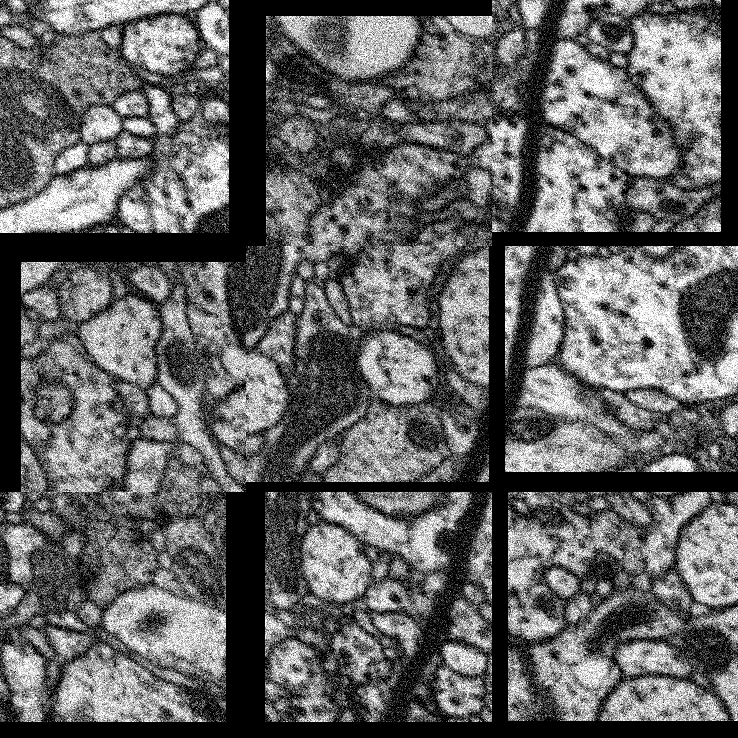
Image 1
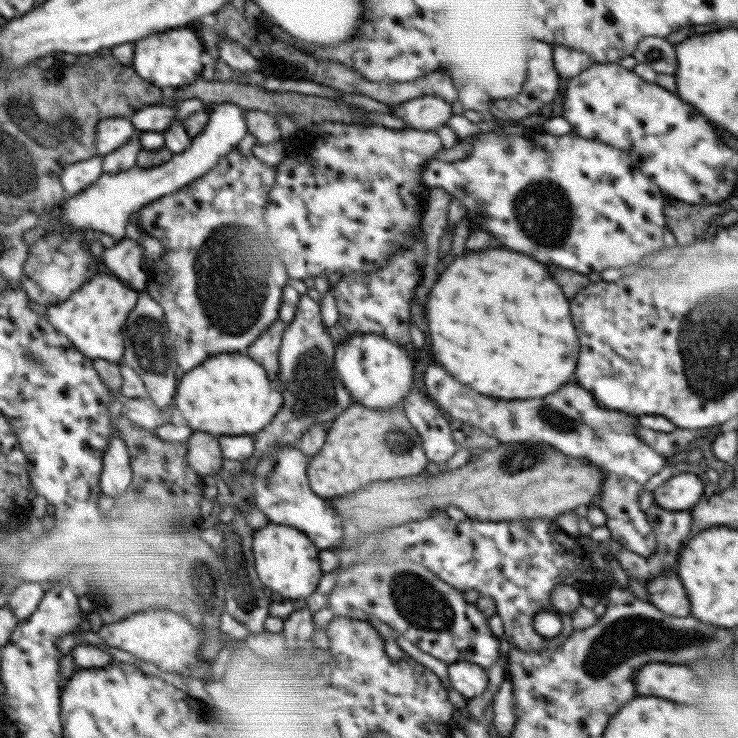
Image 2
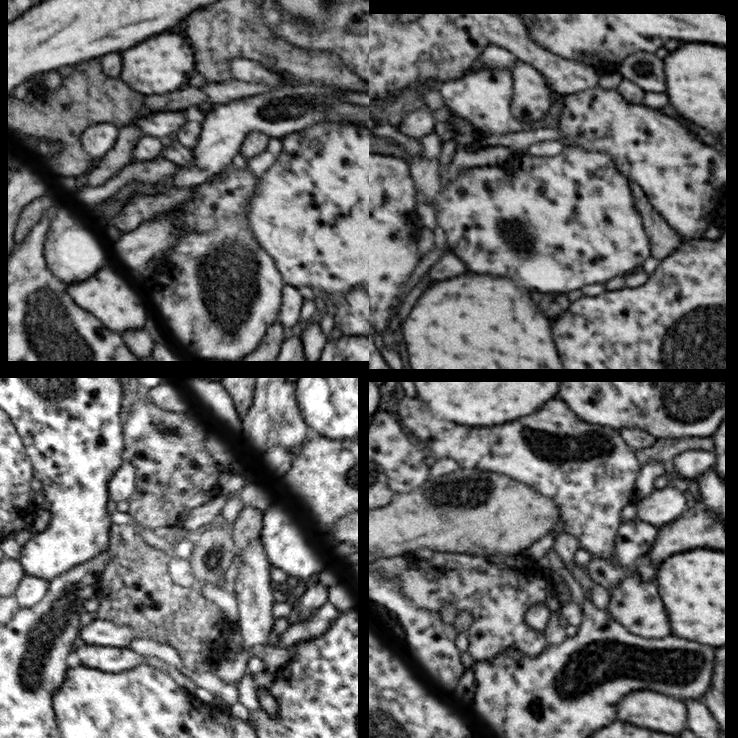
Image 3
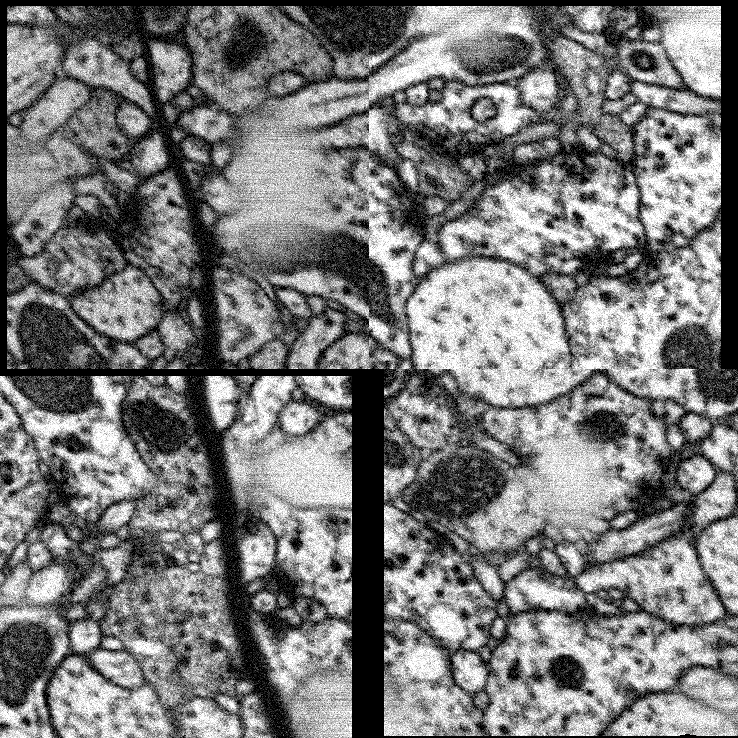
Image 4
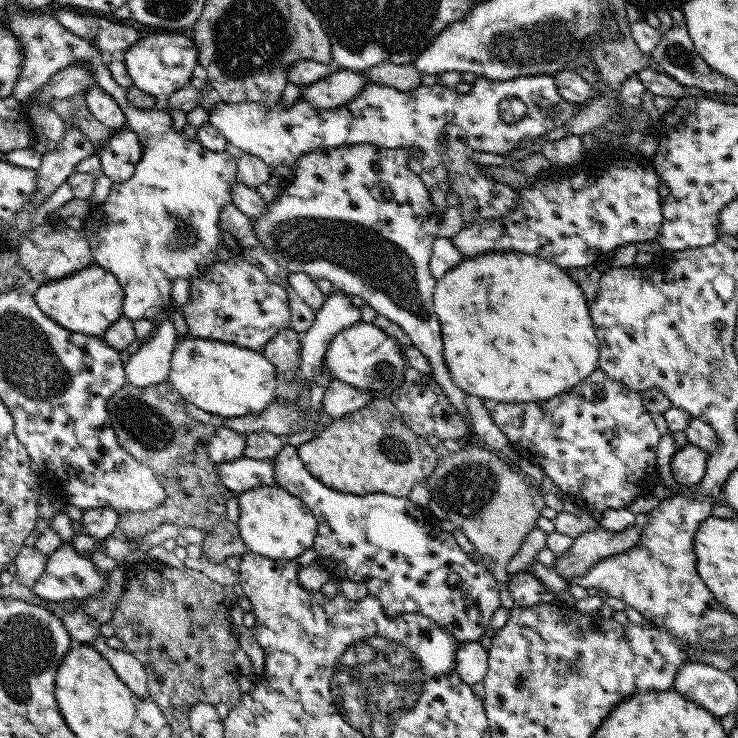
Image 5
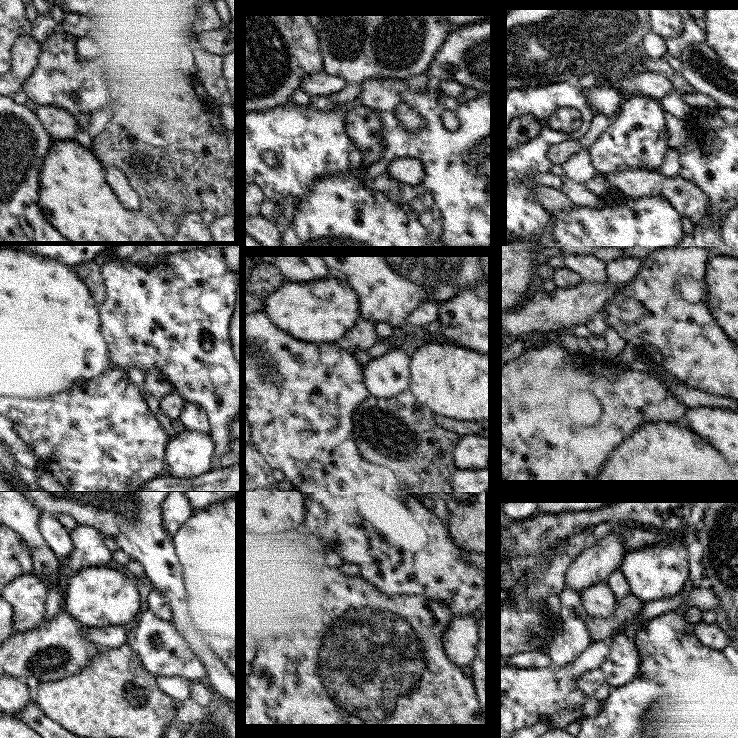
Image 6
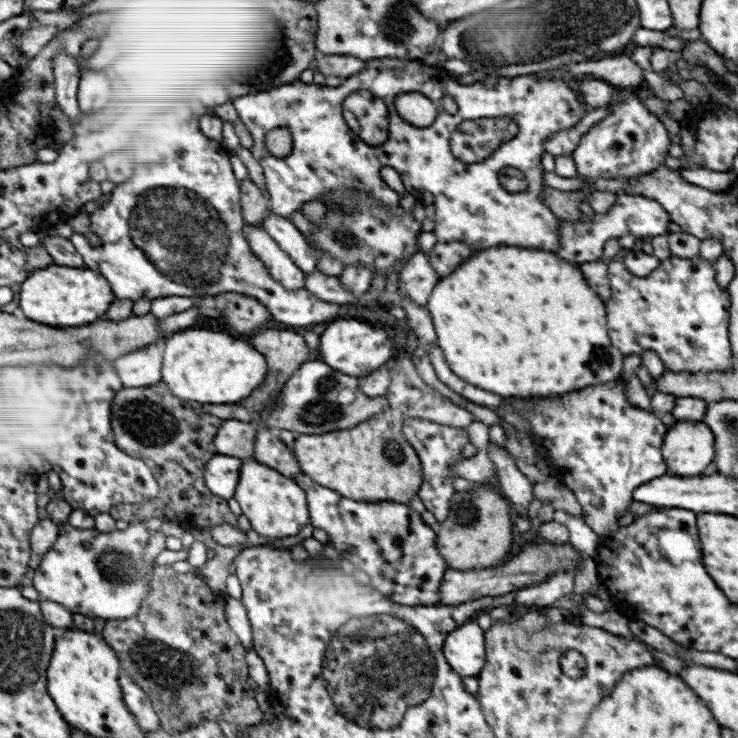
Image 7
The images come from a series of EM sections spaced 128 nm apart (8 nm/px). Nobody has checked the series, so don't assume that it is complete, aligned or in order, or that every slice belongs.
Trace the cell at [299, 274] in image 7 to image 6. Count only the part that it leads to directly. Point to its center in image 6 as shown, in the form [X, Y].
[2, 496]

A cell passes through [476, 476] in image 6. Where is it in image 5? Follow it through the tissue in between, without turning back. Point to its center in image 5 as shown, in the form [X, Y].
[241, 475]

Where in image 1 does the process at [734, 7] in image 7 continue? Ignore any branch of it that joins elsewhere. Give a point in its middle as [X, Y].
[701, 71]

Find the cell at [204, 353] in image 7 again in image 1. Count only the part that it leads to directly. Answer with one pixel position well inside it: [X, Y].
[247, 395]

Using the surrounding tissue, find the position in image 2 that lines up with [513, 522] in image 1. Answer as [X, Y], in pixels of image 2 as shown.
[520, 546]

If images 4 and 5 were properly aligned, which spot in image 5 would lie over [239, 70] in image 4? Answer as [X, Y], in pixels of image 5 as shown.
[246, 60]

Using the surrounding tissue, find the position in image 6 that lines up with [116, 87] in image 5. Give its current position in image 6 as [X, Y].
[616, 589]

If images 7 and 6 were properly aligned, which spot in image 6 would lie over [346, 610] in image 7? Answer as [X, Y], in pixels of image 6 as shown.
[338, 595]

